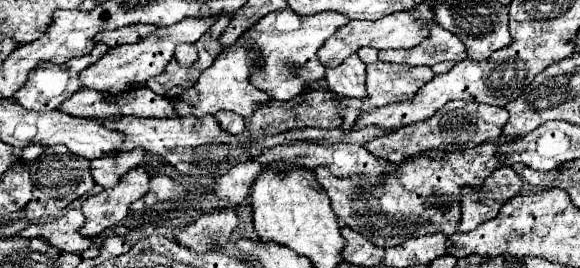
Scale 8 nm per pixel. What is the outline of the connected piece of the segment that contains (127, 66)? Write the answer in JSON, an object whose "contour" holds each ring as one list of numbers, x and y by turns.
{"contour":[[202,17,202,19,182,19,180,23,172,27,158,27,152,31,146,39,134,45,120,45,112,47,104,57,98,59,92,67,86,67,80,73,80,83,84,83,86,89,96,89,96,91,112,91,112,93,122,93,134,87,144,87,146,81,154,75,160,75,166,67,166,63,172,59,174,49,184,43,196,43,210,27,212,17]]}

